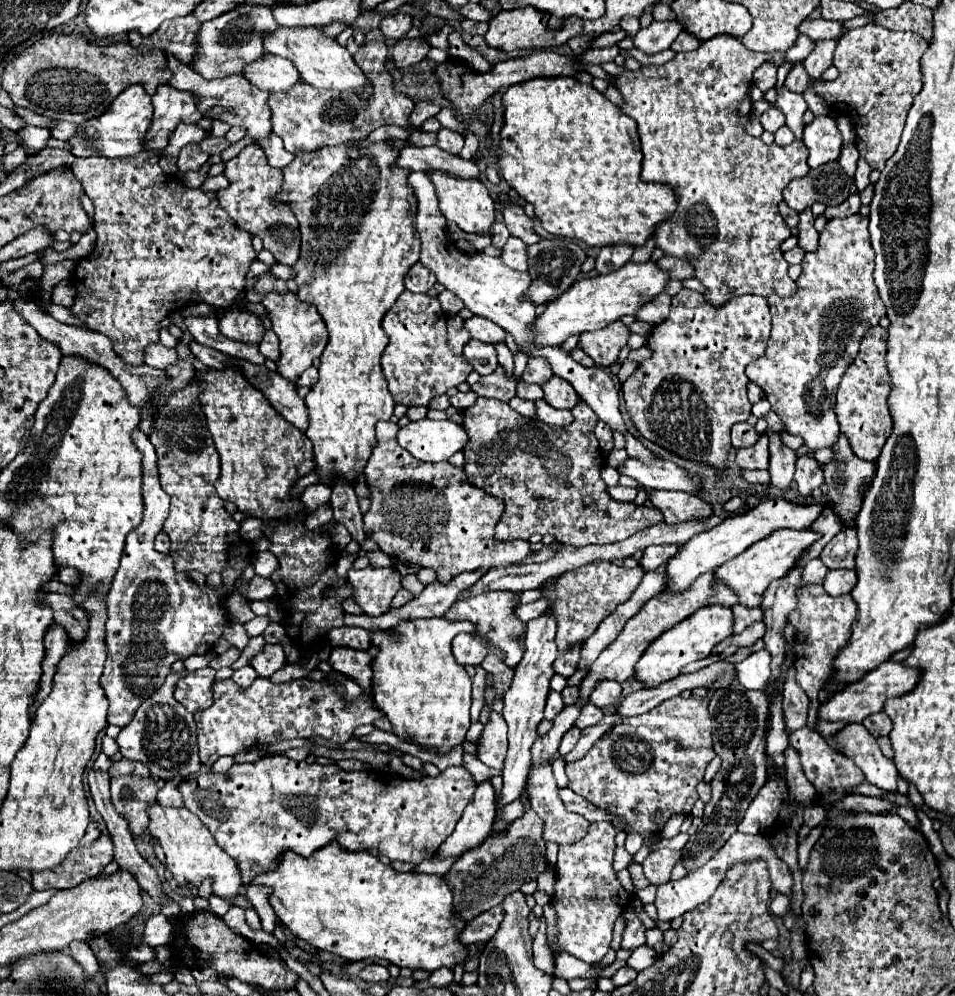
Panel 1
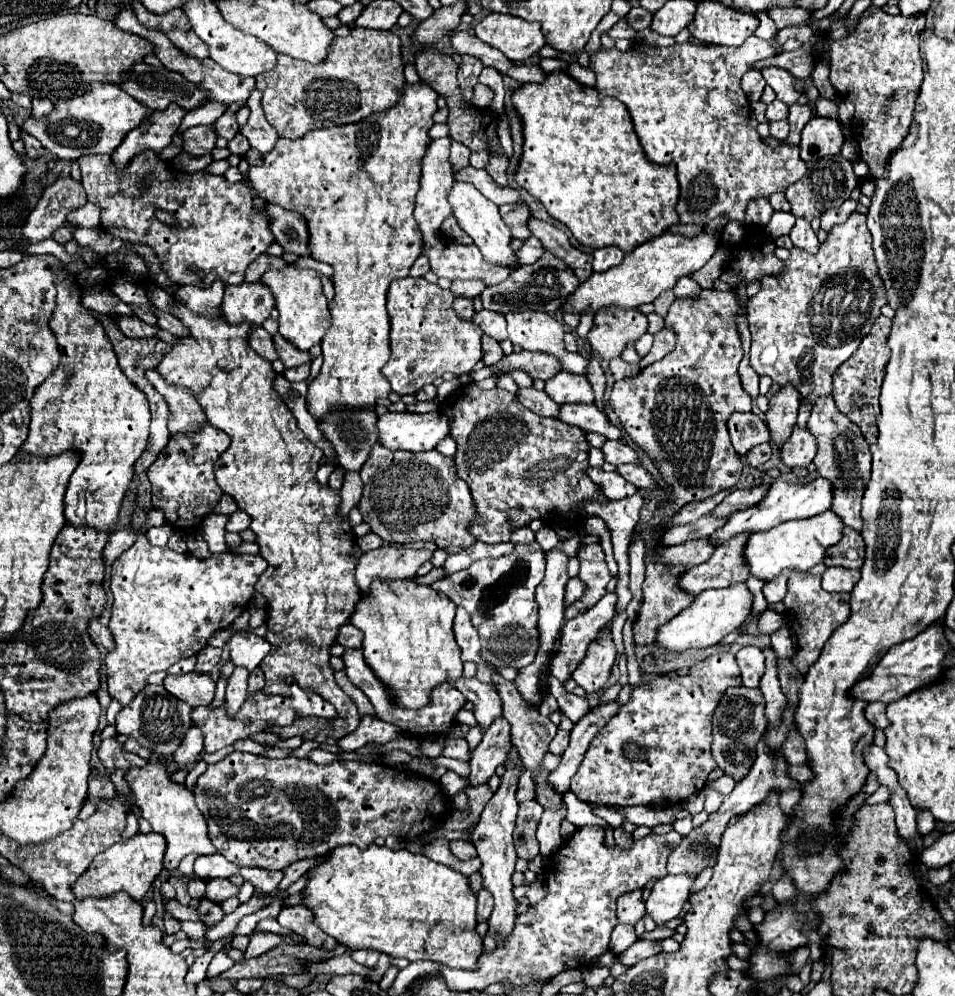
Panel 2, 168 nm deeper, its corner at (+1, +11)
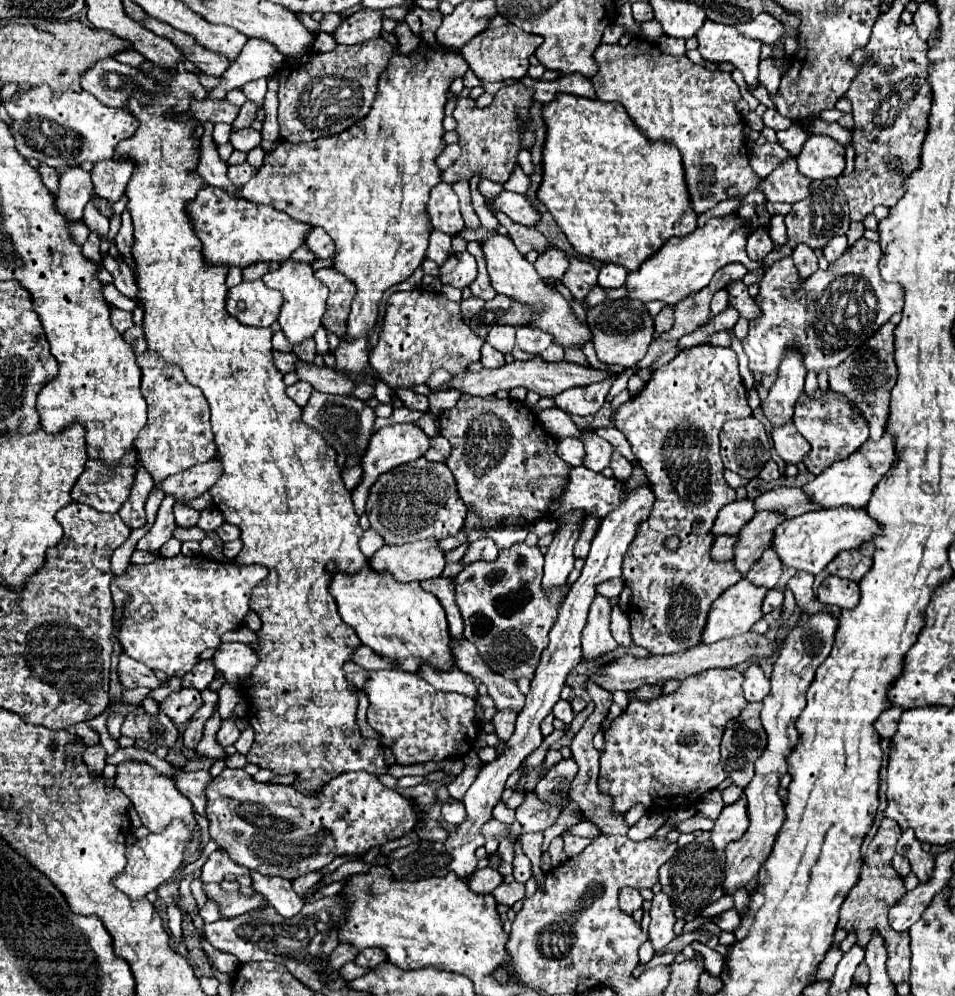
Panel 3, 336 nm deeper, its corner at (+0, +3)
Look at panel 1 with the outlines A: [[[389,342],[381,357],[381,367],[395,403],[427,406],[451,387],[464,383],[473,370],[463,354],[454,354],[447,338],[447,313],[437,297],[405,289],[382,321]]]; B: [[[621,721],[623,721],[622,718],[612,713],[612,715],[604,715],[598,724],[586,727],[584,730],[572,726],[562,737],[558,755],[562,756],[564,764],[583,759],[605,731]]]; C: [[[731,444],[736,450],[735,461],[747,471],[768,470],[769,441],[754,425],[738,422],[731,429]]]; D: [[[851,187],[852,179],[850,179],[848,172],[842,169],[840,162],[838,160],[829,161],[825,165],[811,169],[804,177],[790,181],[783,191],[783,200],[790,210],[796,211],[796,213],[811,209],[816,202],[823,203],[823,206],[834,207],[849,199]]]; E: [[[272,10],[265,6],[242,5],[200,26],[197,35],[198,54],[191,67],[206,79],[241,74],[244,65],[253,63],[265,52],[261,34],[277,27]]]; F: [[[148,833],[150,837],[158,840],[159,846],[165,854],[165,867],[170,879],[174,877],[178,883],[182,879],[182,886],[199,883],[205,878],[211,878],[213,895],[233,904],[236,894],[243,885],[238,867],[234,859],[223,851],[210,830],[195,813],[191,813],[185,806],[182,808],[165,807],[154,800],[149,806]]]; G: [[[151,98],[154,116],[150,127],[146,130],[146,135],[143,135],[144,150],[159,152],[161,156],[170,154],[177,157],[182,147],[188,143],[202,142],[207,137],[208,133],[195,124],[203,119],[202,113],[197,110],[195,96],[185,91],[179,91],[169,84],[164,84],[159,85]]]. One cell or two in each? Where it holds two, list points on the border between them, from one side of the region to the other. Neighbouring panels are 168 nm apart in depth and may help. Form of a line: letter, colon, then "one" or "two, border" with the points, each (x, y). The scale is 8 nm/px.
A: one
B: two, border (582, 730), (575, 744), (562, 756)
C: two, border (763, 434), (751, 446), (745, 446), (737, 450)
D: one
E: one
F: one
G: two, border (194, 124), (182, 122), (169, 137), (166, 148), (159, 152)

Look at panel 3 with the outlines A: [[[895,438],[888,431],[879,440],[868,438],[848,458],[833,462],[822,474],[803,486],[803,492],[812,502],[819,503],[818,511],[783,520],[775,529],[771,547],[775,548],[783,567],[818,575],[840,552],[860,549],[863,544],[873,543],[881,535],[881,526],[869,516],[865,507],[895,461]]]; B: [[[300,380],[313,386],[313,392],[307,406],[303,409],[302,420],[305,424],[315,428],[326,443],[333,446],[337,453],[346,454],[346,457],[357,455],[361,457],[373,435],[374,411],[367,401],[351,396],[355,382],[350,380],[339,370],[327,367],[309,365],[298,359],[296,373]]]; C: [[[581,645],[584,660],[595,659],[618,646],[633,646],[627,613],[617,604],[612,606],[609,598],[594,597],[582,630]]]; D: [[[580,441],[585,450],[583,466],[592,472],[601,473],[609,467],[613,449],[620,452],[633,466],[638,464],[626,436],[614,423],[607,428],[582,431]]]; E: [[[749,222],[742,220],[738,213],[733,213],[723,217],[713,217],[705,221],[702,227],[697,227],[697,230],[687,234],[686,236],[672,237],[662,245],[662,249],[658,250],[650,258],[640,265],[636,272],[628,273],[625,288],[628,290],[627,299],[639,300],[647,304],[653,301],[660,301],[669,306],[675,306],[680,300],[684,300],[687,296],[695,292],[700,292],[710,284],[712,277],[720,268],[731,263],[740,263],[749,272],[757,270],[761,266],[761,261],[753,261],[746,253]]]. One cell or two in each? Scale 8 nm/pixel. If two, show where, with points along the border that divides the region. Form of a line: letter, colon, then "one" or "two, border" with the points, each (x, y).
A: two, border (820, 508), (845, 505), (864, 508)
B: two, border (313, 389), (316, 388), (331, 394), (350, 395)
C: two, border (612, 606), (610, 609), (610, 631), (613, 639), (619, 645)
D: two, border (591, 430), (603, 437), (613, 448)
E: one

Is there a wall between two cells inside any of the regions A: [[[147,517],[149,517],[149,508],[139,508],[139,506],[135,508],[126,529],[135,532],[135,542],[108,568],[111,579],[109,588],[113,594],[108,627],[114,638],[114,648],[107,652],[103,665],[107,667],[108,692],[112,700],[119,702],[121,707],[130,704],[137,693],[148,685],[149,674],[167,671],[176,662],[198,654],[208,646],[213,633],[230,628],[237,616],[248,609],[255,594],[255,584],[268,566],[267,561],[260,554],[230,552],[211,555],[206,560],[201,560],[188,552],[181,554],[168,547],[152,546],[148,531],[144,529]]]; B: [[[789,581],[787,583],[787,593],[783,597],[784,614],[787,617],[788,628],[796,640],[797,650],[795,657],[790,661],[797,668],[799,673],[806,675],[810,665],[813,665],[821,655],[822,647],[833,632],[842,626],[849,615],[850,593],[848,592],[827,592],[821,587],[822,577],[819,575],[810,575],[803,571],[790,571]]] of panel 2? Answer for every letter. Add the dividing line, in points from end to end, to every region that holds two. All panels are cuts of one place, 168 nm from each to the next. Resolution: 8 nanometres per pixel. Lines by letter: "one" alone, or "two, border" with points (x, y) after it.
A: one
B: one

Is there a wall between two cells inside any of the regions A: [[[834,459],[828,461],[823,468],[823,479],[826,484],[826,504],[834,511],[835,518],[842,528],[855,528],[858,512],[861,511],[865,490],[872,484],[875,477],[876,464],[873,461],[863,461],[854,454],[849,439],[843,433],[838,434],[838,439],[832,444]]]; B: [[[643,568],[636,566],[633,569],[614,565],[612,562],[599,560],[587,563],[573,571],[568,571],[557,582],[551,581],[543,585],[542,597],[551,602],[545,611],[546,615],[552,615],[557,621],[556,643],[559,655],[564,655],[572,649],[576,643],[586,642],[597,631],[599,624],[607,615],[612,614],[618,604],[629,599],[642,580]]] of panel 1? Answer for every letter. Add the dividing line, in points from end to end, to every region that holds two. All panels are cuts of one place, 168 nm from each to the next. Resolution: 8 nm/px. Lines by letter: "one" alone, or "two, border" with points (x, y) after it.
A: one
B: one

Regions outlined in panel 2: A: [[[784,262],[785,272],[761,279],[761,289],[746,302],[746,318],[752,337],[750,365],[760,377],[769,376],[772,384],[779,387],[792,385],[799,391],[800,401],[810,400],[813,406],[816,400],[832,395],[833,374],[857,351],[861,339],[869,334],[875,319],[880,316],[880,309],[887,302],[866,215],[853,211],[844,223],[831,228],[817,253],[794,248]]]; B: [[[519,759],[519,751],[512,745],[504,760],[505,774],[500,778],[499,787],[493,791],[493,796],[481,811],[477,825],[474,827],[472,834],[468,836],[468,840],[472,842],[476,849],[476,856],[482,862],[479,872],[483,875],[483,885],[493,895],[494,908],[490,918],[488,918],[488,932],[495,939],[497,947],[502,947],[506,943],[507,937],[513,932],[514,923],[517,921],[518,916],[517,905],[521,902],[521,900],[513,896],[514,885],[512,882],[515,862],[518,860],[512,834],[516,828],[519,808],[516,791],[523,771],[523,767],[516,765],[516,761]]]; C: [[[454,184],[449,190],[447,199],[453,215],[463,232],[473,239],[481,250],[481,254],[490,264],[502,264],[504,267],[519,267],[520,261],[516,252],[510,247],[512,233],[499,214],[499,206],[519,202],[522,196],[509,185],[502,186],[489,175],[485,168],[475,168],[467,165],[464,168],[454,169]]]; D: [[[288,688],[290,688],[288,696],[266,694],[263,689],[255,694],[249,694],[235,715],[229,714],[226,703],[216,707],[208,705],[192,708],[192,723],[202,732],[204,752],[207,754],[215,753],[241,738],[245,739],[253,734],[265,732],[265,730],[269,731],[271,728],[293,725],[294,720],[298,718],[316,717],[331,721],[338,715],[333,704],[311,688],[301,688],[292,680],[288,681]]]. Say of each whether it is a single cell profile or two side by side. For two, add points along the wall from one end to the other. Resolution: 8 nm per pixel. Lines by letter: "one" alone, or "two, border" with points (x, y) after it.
A: one
B: one
C: two, border (454, 181), (456, 179), (469, 181), (498, 207)
D: one

